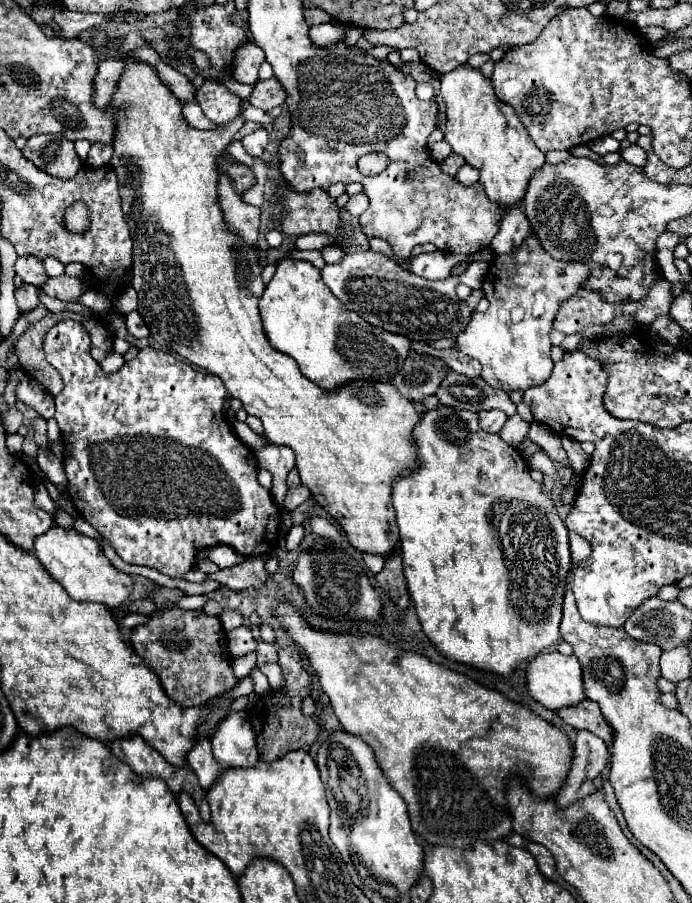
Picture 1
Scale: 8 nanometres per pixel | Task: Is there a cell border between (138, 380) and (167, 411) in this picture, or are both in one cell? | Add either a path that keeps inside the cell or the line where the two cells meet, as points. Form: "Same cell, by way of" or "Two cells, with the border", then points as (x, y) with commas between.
Same cell, by way of (131, 406), (141, 410), (156, 415)

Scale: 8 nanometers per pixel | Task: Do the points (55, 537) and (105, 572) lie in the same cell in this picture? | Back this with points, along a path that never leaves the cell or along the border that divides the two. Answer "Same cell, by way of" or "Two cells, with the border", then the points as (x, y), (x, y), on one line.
Same cell, by way of (91, 563)

